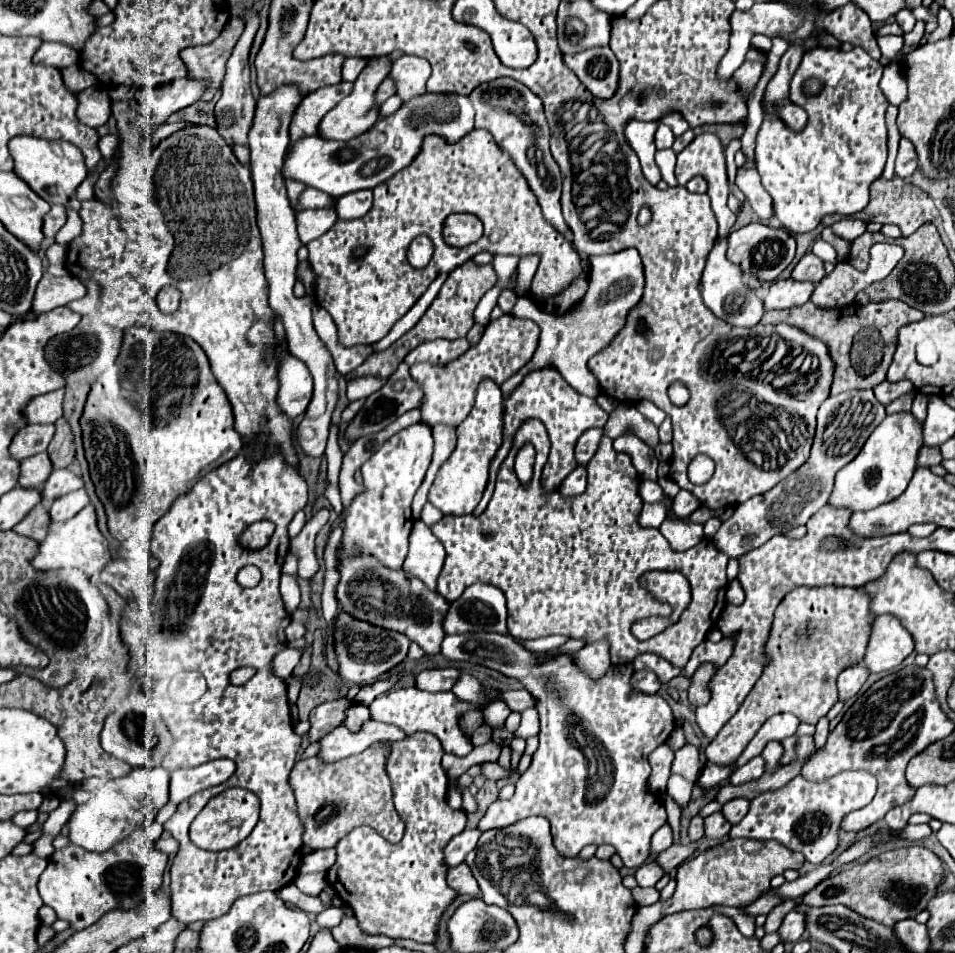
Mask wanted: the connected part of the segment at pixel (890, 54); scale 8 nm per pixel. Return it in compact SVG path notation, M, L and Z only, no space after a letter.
M875 36L877 46L885 58L895 58L899 50L903 48L903 38L901 36Z

